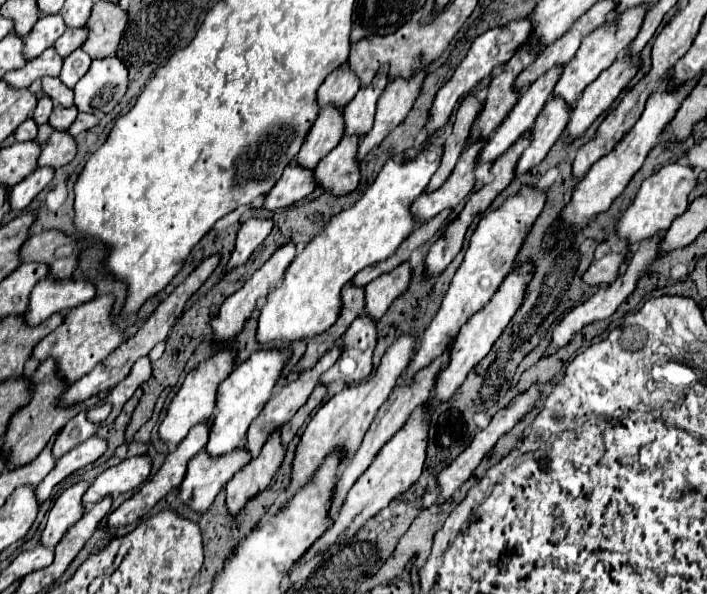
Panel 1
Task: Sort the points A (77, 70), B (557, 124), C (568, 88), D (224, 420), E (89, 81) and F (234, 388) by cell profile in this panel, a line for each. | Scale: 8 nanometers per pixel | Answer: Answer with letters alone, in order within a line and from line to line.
A
B
C
D F
E

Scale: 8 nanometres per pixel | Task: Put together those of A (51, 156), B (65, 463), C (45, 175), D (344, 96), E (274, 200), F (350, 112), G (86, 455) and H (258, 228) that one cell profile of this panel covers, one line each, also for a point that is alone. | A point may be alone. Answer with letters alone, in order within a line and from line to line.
A
B G
C
D
E
F
H

